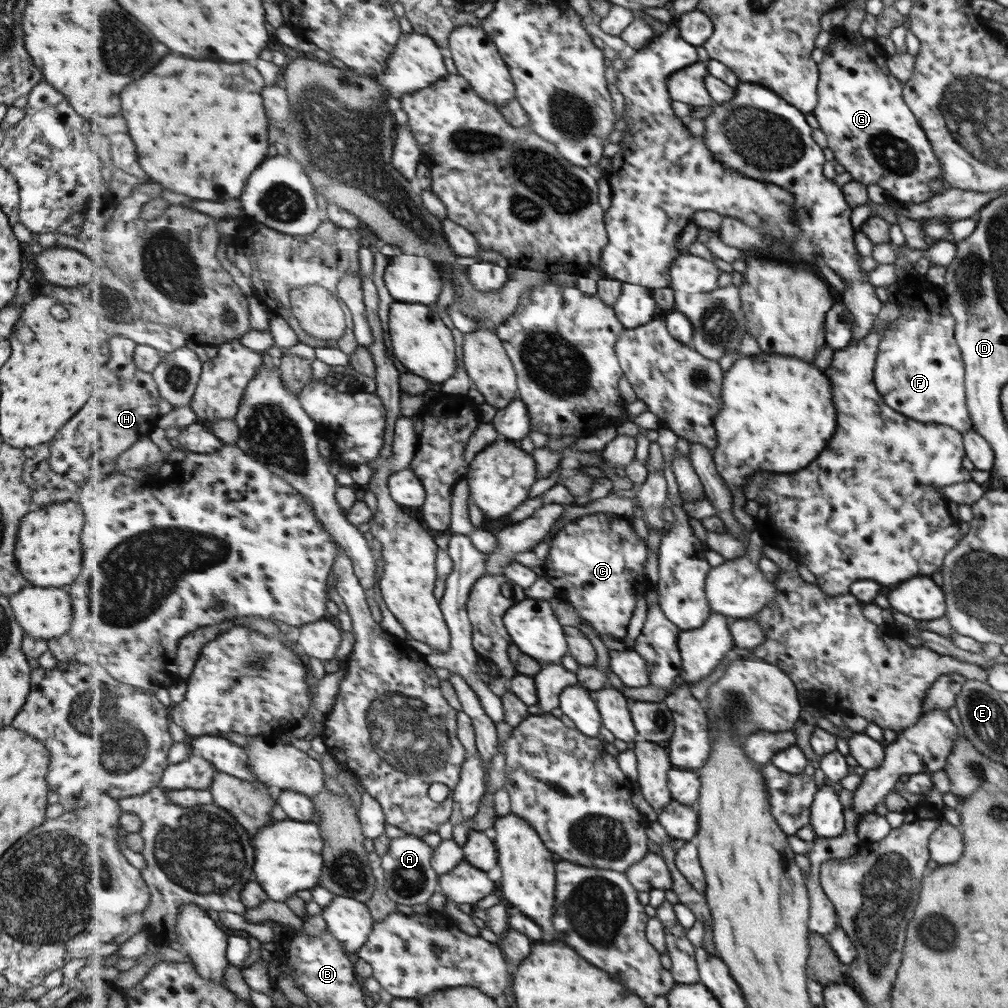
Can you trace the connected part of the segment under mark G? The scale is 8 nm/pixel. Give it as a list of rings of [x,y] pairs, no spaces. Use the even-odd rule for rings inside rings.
[[[843,25],[831,30],[832,47],[823,53],[819,62],[818,106],[810,113],[816,125],[826,136],[827,148],[834,154],[835,163],[841,165],[852,181],[865,186],[870,184],[883,188],[887,199],[895,202],[925,203],[934,196],[929,190],[929,181],[941,179],[942,168],[926,136],[918,124],[914,113],[901,100],[901,84],[887,72],[887,68],[877,66],[869,56],[875,44],[863,38],[859,31],[849,32]]]

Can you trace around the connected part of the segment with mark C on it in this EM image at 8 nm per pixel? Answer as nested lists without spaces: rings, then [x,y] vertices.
[[[599,512],[570,521],[555,533],[545,558],[544,576],[555,586],[557,598],[569,601],[600,634],[620,641],[627,636],[639,600],[637,588],[654,587],[645,578],[649,548],[627,520]]]

